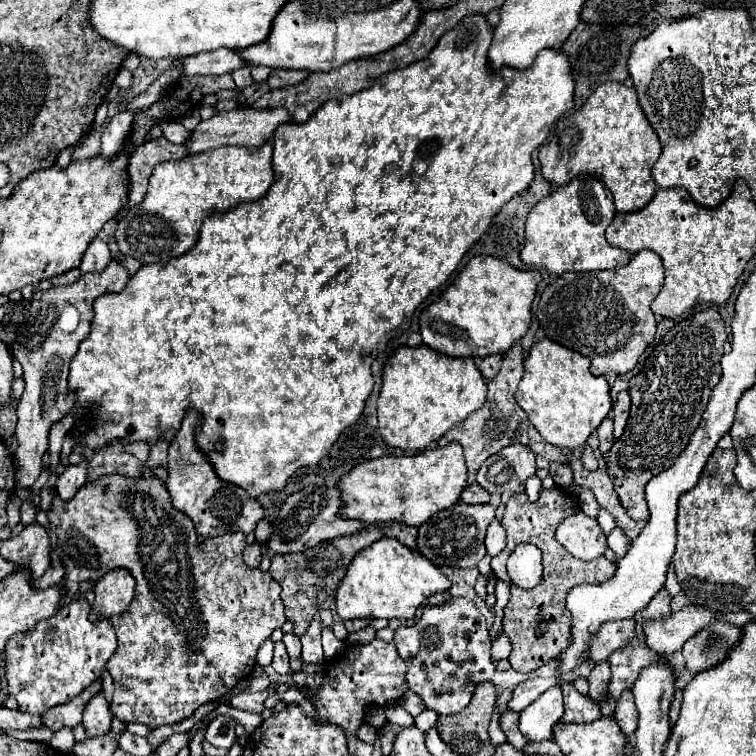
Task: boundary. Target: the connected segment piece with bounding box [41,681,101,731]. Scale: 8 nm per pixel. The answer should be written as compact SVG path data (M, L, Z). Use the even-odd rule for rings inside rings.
M101 681L91 683L91 687L87 687L83 691L83 695L77 695L75 699L71 699L69 703L51 707L49 711L41 713L41 721L43 727L51 729L51 731L59 731L61 727L75 727L77 723L81 723L81 713L85 709L85 705L89 703L89 699L101 691Z

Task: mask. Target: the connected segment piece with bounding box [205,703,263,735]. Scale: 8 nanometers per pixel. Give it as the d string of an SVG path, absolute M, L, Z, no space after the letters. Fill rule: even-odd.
M223 703L218 705L217 708L209 714L205 720L205 723L210 723L218 714L234 718L245 727L245 731L249 735L251 735L251 733L253 733L253 731L255 731L255 729L263 722L261 714L254 714L236 709Z

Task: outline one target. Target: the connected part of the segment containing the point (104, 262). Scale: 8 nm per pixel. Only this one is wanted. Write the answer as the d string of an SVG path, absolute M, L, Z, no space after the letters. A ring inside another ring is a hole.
M95 237L91 241L91 245L87 247L83 259L81 259L81 273L89 273L89 271L103 271L111 261L111 253L109 253L109 247L105 243L105 237Z

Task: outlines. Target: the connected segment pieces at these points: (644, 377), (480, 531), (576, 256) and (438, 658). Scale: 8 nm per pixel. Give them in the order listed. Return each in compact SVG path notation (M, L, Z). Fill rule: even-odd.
M715 307L699 311L673 325L645 359L643 369L631 377L631 415L625 433L615 441L611 457L607 459L607 471L615 485L615 493L631 519L647 519L649 509L643 487L659 471L671 467L695 433L711 389L721 379L719 359L723 355L725 339L725 321L719 311Z
M455 503L447 511L439 511L439 515L431 517L425 527L419 525L417 545L421 555L425 555L433 565L449 565L449 567L477 567L479 561L485 557L485 531L489 523L495 519L497 507L493 503L481 505L467 505Z
M579 175L567 185L557 187L543 197L527 215L525 241L521 259L531 267L543 267L551 275L567 271L601 271L615 269L629 263L631 253L613 247L605 239L605 229L615 217L611 191L591 175Z
M451 597L443 605L423 607L421 621L411 627L401 625L395 631L393 643L407 665L407 689L417 693L427 709L439 715L463 711L471 701L475 685L491 681L495 673L487 621L467 597Z

